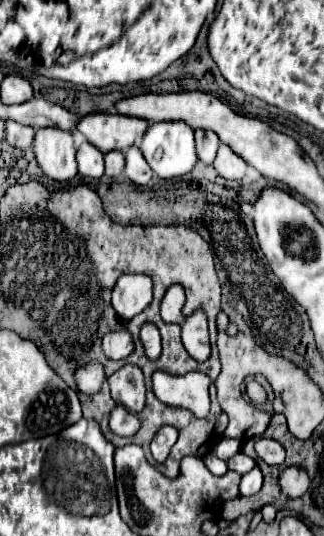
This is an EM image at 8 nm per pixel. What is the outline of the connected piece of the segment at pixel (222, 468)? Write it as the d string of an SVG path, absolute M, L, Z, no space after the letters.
M213 453L205 455L205 457L203 457L203 461L205 461L207 469L209 469L213 475L217 475L217 477L223 477L223 475L229 471L229 469L227 469L227 463L225 463L225 461L221 461L221 459L217 459Z

